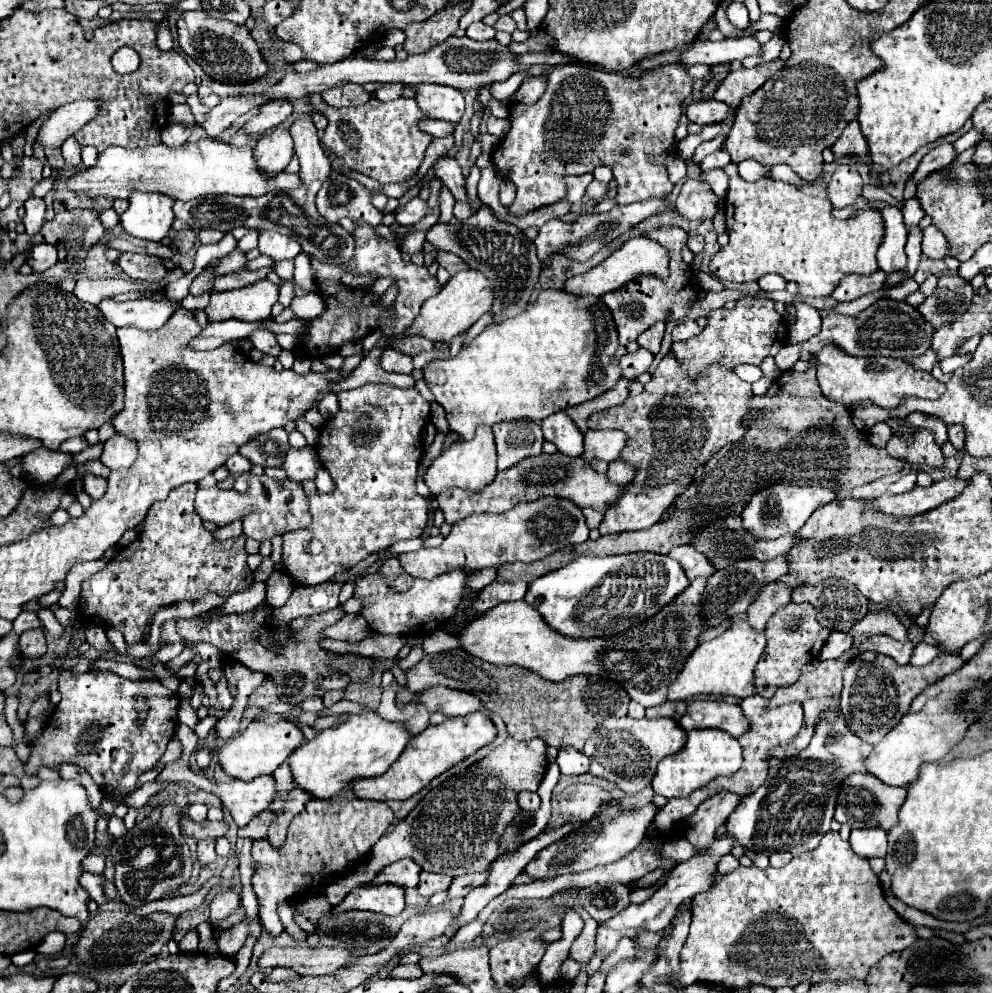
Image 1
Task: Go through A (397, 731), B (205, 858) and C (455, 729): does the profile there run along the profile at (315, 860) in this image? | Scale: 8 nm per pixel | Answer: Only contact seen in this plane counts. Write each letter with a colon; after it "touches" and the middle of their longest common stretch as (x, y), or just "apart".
A: touches (324, 799)
B: apart
C: touches (370, 799)

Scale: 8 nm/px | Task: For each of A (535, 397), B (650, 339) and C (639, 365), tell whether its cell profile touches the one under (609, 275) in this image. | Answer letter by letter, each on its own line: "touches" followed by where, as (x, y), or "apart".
A: touches (582, 296)
B: apart
C: apart

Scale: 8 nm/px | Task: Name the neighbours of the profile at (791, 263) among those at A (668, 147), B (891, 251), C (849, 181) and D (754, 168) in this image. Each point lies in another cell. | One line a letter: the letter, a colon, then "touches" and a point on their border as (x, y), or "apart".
A: apart
B: touches (881, 241)
C: touches (830, 202)
D: touches (744, 178)

